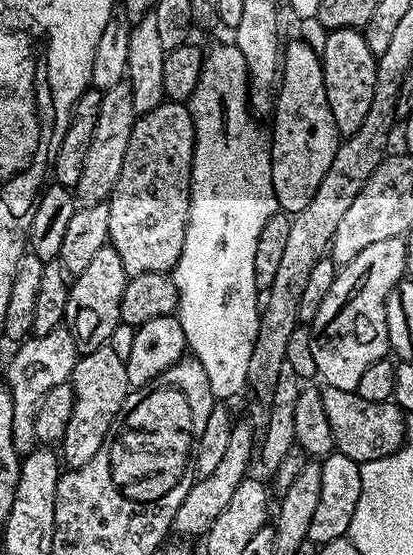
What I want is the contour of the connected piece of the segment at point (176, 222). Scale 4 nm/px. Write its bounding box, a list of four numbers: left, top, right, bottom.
[107,102,196,278]

